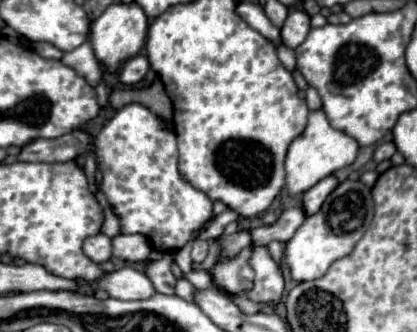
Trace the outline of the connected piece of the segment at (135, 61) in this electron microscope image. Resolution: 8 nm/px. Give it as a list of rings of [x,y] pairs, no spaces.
[[[142,54],[132,56],[130,60],[126,60],[122,64],[122,68],[120,68],[120,80],[124,84],[136,84],[136,82],[140,82],[146,76],[148,68],[150,68],[150,64],[148,64],[146,56],[142,56]]]

